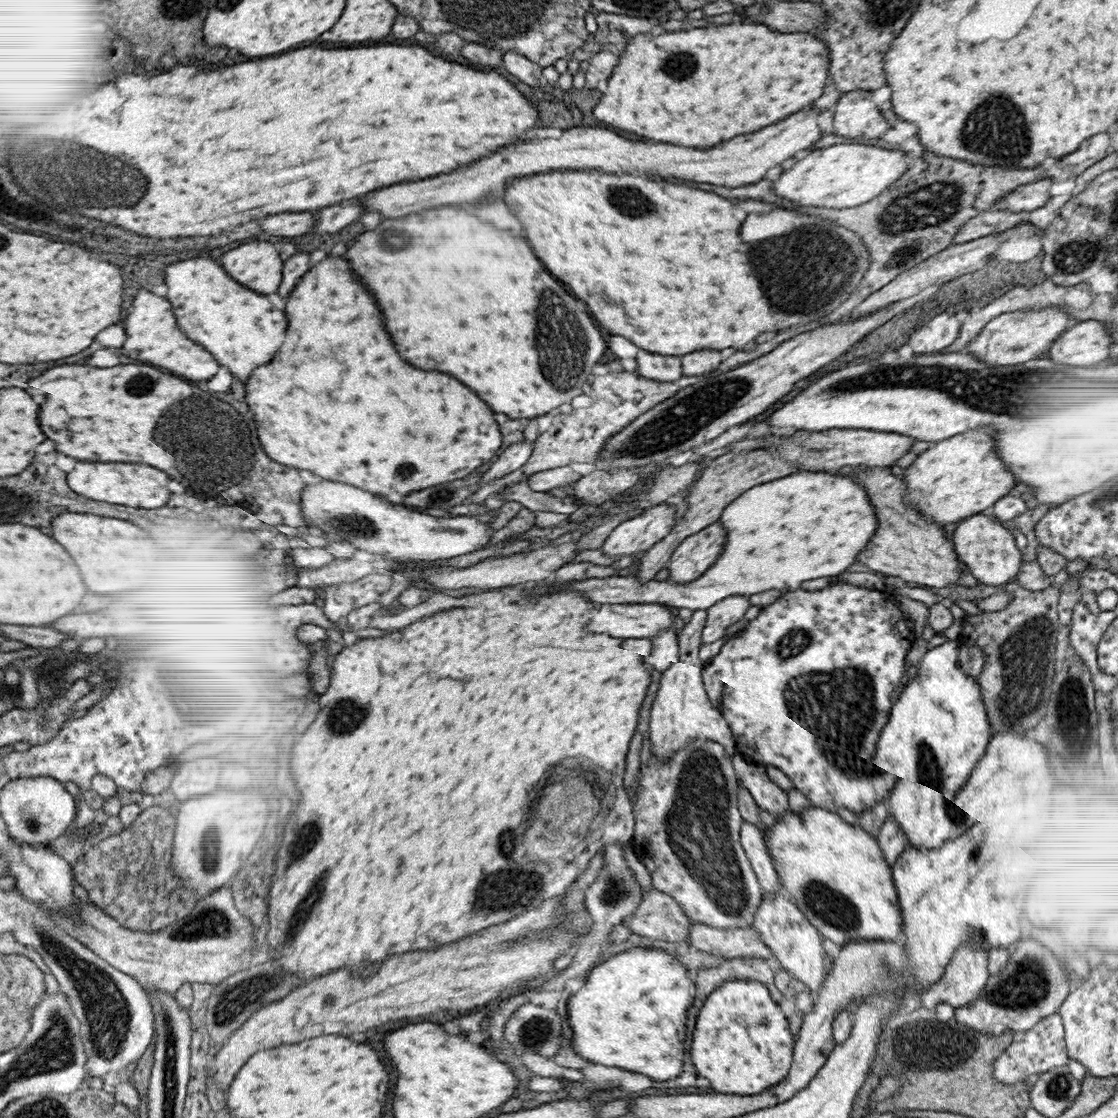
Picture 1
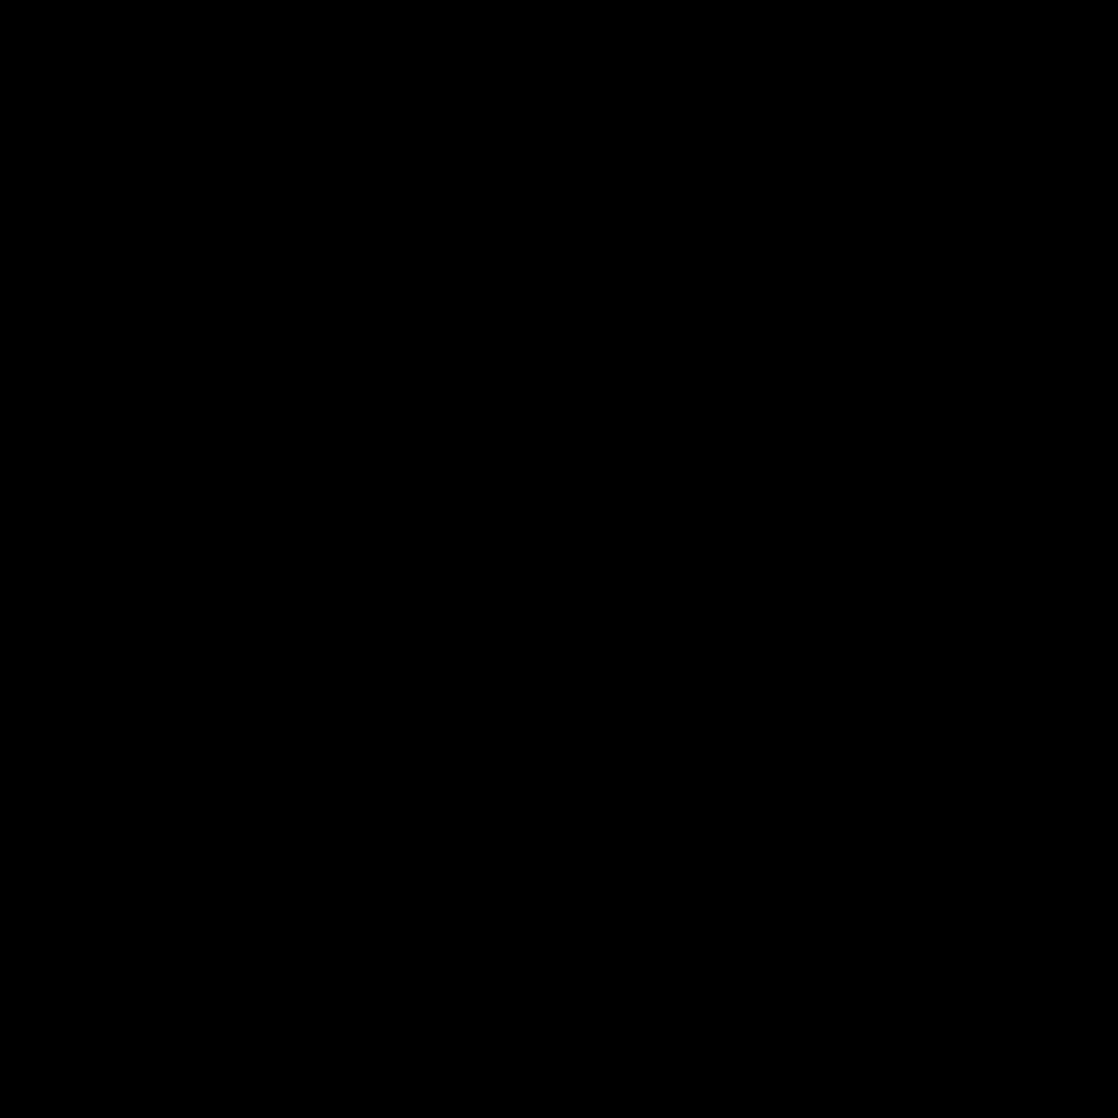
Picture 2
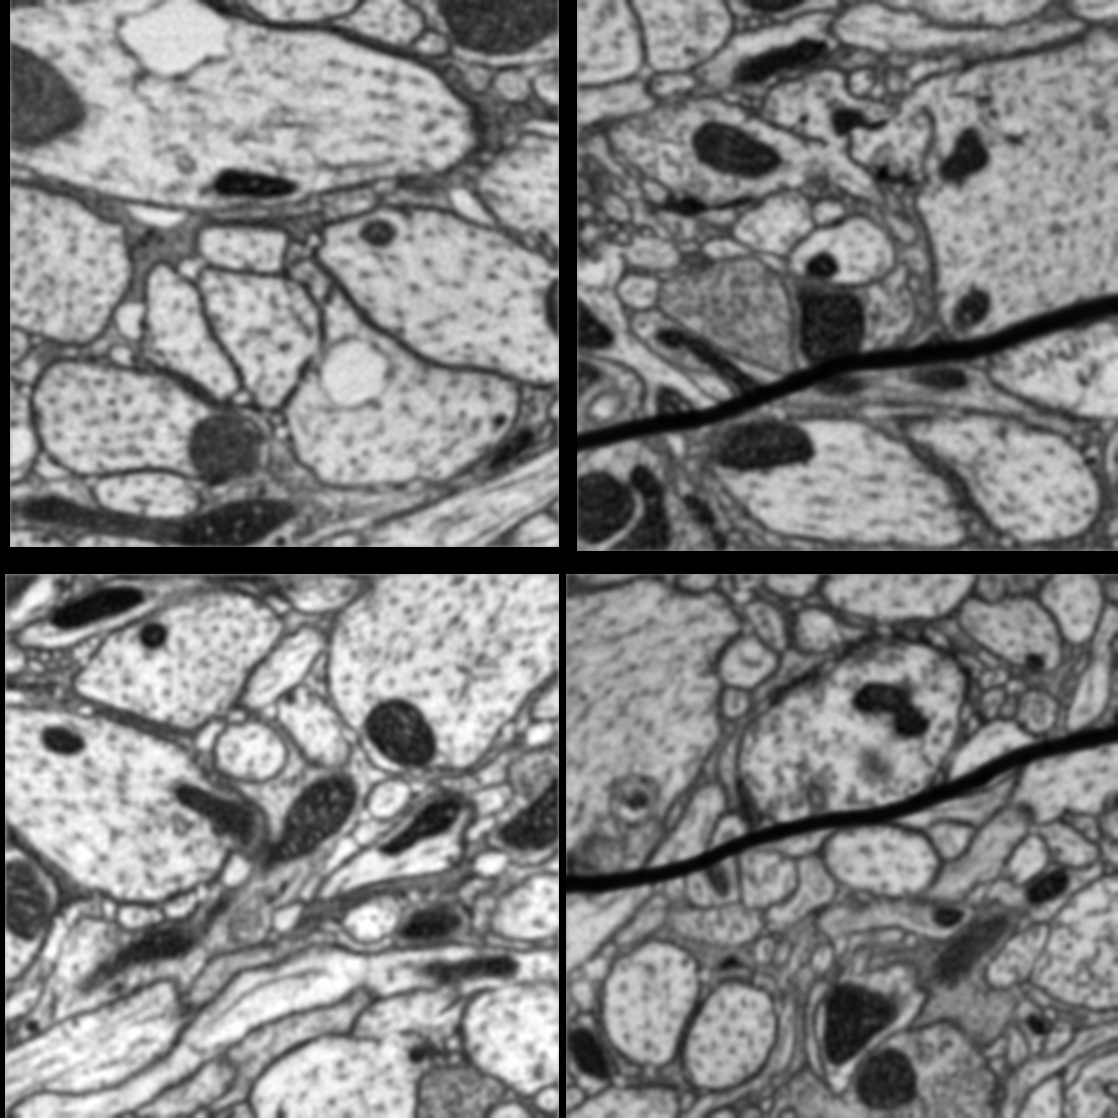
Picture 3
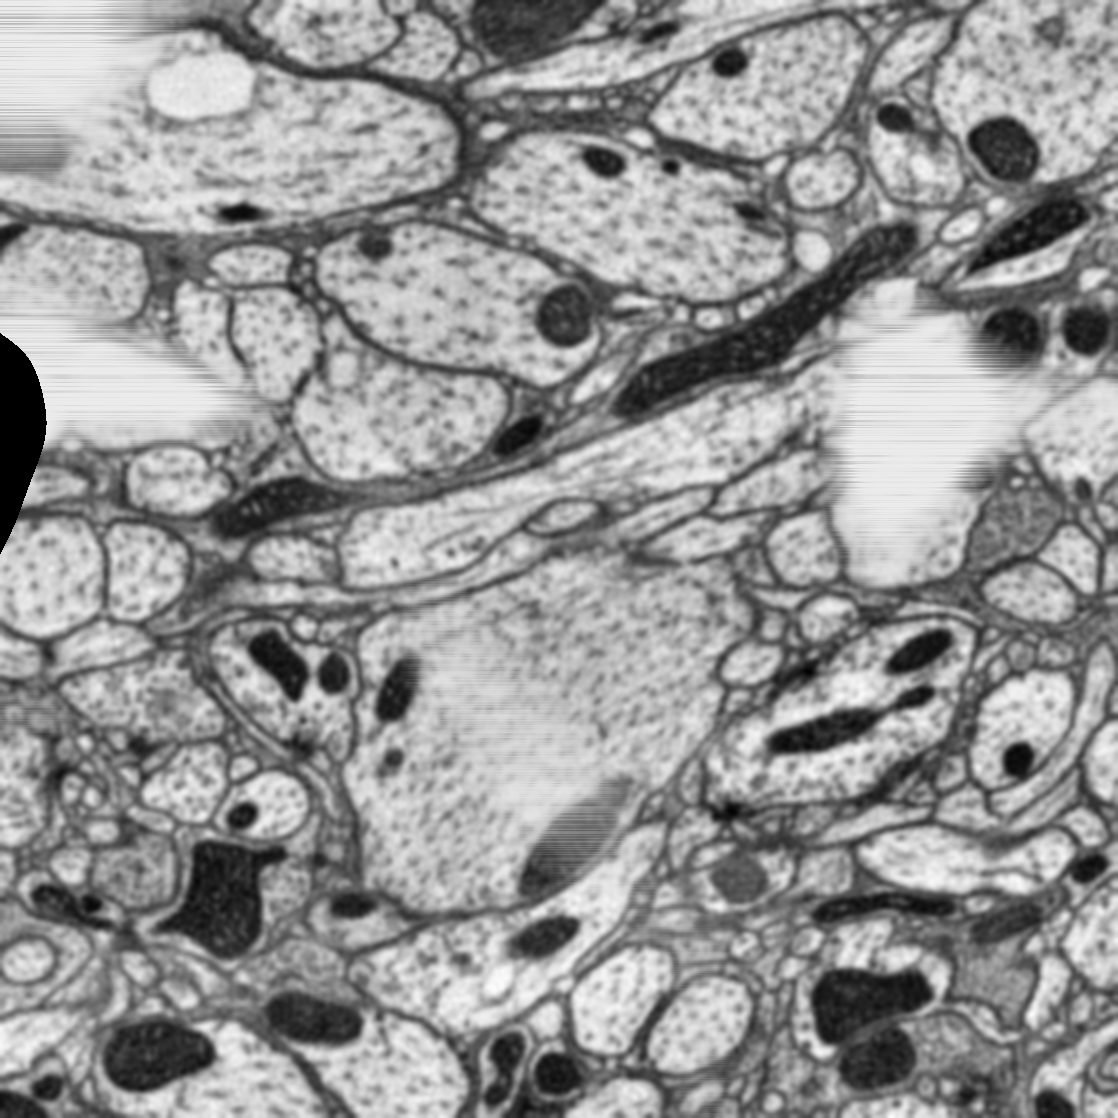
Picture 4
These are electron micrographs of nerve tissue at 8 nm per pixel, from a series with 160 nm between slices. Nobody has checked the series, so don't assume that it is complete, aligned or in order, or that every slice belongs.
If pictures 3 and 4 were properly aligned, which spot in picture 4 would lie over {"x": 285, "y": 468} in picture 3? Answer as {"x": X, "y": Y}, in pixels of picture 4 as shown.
{"x": 283, "y": 450}

